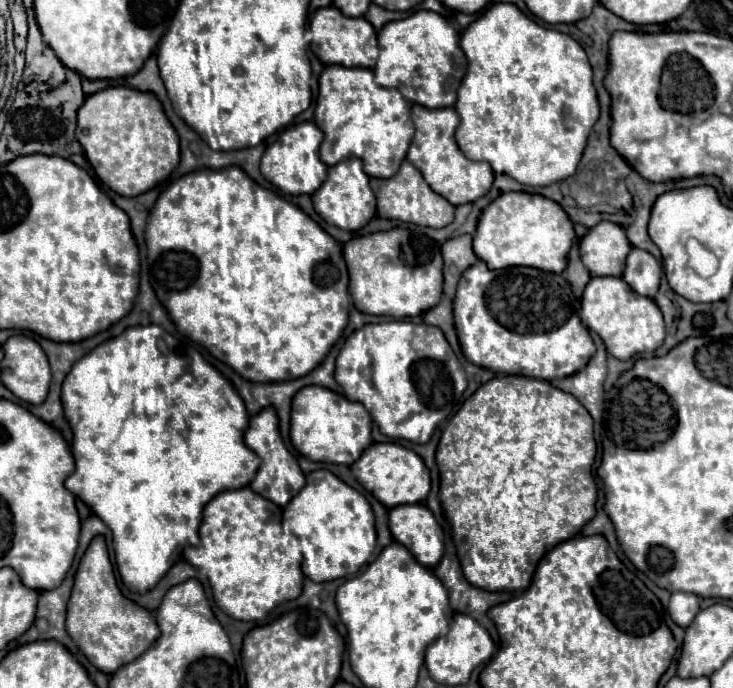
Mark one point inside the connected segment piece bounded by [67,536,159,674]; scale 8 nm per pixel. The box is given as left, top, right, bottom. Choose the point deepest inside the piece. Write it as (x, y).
(111, 630)

